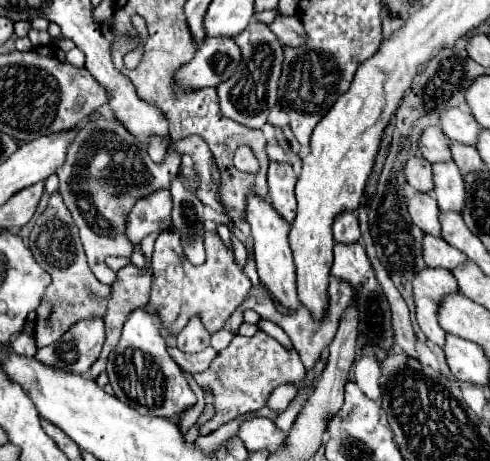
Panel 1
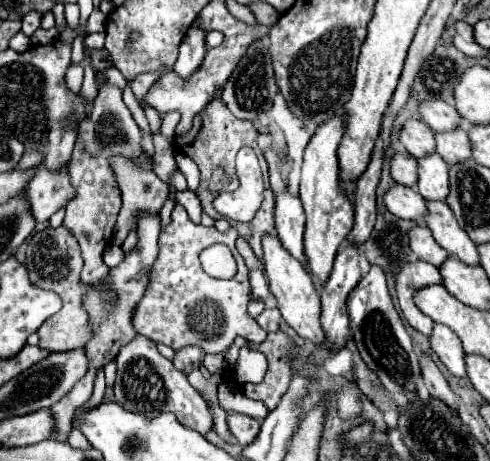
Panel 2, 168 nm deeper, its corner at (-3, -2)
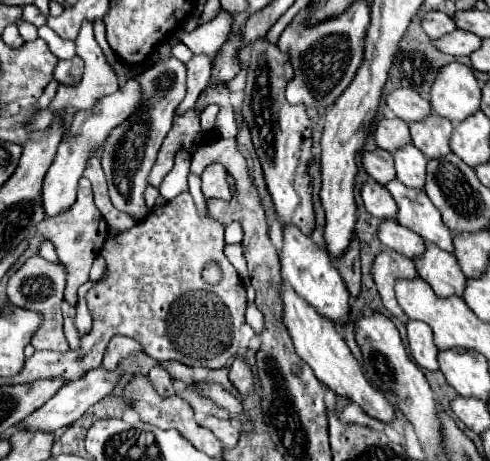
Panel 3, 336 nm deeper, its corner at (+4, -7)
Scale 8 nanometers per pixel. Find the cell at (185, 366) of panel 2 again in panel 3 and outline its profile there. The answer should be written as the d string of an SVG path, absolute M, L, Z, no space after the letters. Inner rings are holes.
M157 363L155 367L151 367L149 379L157 387L159 395L173 395L175 393L175 385L173 385L175 379L173 379L173 375L161 363Z

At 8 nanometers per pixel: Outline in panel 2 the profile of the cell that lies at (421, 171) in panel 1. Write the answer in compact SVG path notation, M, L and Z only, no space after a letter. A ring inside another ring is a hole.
M396 152L390 160L390 176L396 180L396 184L402 186L414 186L416 184L416 158L412 158L410 154L402 154Z

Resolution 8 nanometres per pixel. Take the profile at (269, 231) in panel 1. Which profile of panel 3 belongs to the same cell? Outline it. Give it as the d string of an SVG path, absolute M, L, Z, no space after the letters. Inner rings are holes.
M279 283L279 295L283 303L283 323L293 339L297 355L313 369L315 377L325 383L329 389L333 389L337 395L343 395L347 399L353 399L367 415L379 419L379 421L391 421L395 417L391 403L383 397L381 391L371 387L371 383L363 377L363 371L357 363L357 359L351 355L347 343L337 333L333 323L329 319L323 319L323 315L317 313L305 299L297 295L293 287L287 287L285 283Z

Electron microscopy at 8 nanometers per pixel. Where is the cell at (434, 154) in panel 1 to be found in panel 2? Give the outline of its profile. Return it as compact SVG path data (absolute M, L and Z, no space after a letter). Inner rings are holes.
M406 120L400 136L398 136L400 144L408 150L410 156L420 158L424 154L432 154L434 152L434 132L428 128L428 124L424 124L422 120Z

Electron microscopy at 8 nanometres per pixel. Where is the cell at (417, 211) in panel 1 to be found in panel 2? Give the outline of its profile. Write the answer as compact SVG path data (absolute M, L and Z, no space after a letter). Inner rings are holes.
M392 186L388 192L384 192L384 206L398 218L406 218L406 220L420 220L424 216L424 198L406 188L406 186Z

